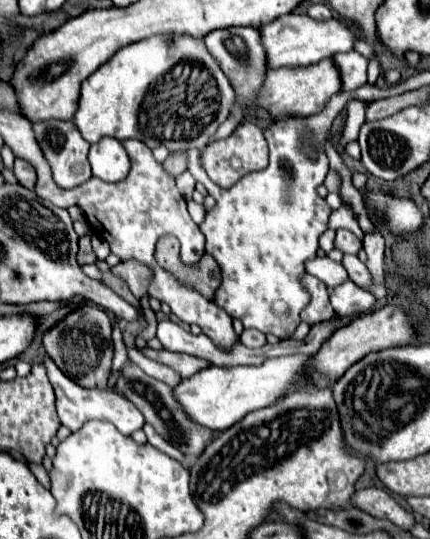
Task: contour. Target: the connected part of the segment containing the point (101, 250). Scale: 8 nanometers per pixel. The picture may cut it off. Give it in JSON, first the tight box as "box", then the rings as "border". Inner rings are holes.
{"box":[92,235,110,259],"border":[[[92,235],[92,247],[94,247],[98,259],[106,259],[106,257],[110,255],[110,247],[108,247],[108,243],[106,243],[104,239],[100,239],[98,235]]]}

